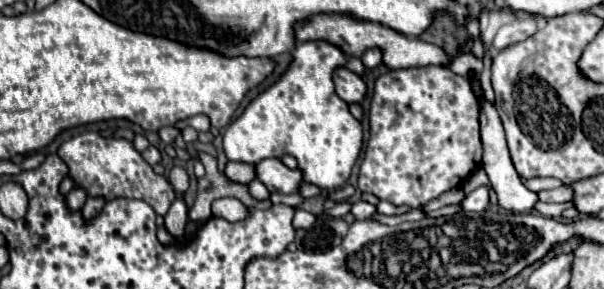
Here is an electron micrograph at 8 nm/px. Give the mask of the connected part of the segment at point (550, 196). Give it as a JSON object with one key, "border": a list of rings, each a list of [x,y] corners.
{"border":[[[559,187],[559,189],[551,189],[551,191],[539,191],[539,201],[543,203],[567,203],[571,201],[571,187]]]}

